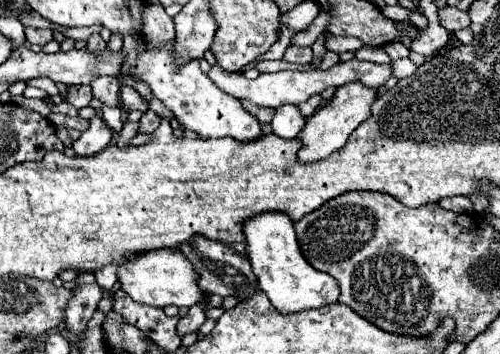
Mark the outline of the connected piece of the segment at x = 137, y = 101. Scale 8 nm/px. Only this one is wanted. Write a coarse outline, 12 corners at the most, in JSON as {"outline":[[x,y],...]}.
{"outline":[[122,87],[124,111],[148,111],[136,89]]}

